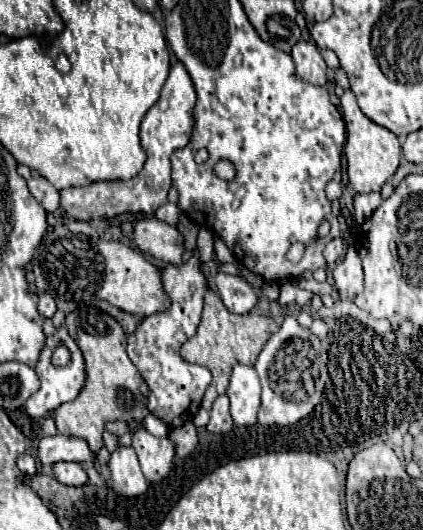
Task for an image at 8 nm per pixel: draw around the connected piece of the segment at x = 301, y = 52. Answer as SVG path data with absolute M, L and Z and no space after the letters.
M298 41L292 49L292 59L296 65L296 73L312 85L326 85L326 63L312 41Z

